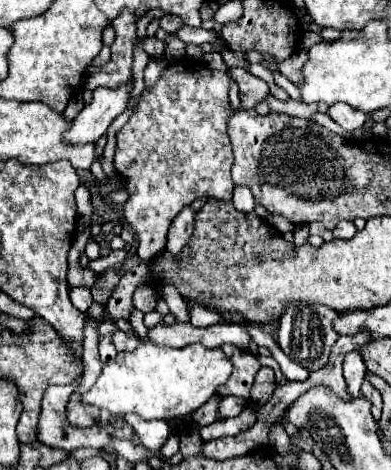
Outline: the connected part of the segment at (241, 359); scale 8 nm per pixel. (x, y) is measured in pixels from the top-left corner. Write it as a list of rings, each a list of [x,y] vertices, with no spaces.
[[[222,345],[222,351],[232,361],[234,371],[232,371],[230,379],[222,387],[218,387],[218,393],[248,399],[254,377],[262,365],[258,363],[258,359],[252,353],[242,353],[236,345]]]

